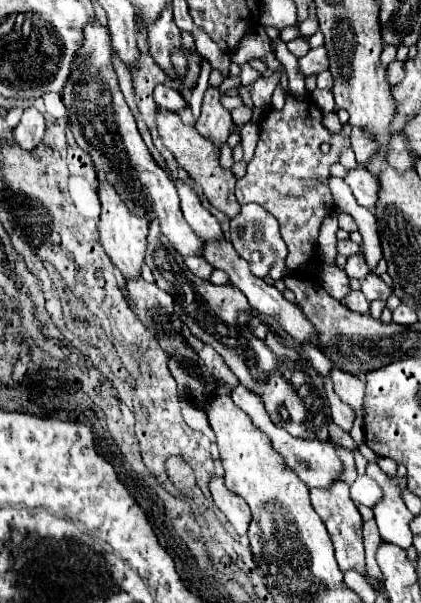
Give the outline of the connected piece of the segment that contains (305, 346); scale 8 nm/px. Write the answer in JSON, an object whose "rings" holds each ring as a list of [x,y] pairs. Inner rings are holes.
{"rings":[[[309,342],[303,343],[301,347],[304,350],[307,360],[309,360],[315,370],[317,370],[321,376],[328,377],[332,370],[332,365],[323,352]]]}

